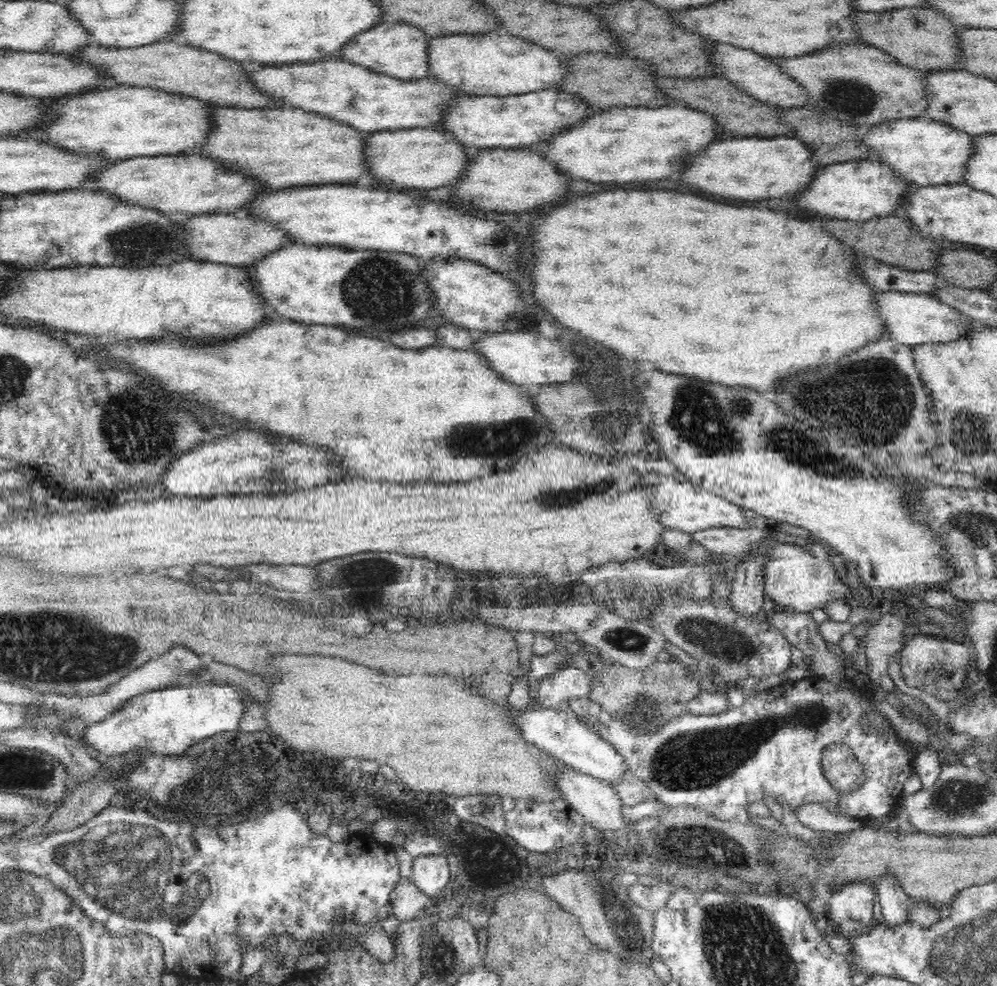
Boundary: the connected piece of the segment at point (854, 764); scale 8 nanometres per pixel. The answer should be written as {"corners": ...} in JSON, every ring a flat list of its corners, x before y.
{"corners":[[839,743,824,748,823,771,828,781,844,793,852,792,864,782,860,762,851,754,851,749]]}

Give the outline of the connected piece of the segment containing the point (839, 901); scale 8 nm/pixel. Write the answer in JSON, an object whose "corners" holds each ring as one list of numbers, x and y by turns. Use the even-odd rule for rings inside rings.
{"corners":[[853,881,844,884,837,893,827,894,828,919,831,919,836,936,850,938,855,932,868,929,872,922,872,908,874,908,876,893,874,883]]}

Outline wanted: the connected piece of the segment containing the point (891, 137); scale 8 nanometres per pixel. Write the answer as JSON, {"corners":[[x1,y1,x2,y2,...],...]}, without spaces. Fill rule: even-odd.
{"corners":[[927,117,913,119,894,119,865,129,863,140,875,149,874,160,890,164,900,176,906,177,916,187,951,185,963,182,970,171,974,159,976,135,952,128,940,120]]}

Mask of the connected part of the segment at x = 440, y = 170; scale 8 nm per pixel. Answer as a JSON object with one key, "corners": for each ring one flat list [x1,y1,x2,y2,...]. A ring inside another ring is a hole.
{"corners":[[426,127,373,132,368,140,366,153,367,160,370,160,370,175,374,181,430,190,440,186,454,186,460,179,467,178,467,172,478,155,475,151,476,148,464,144,455,132]]}

